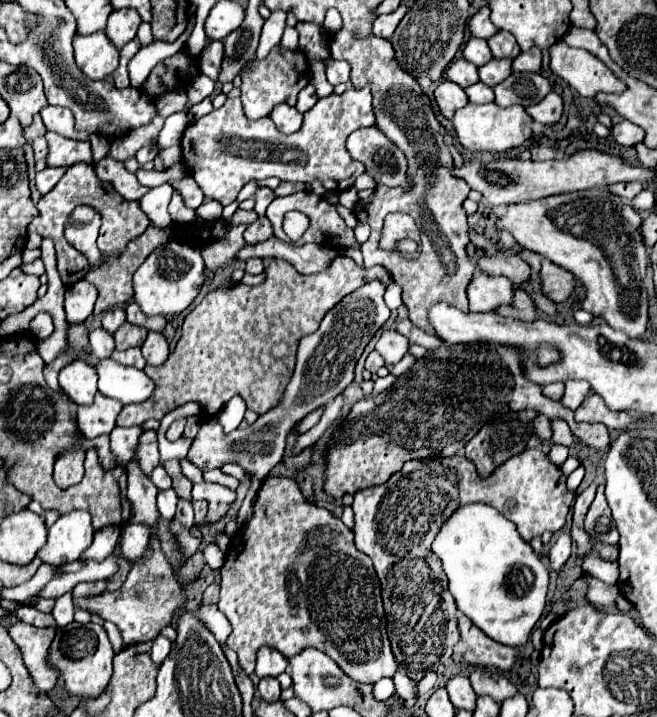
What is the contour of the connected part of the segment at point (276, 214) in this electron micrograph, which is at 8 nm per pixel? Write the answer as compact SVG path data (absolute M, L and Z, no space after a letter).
M306 190L296 192L296 194L290 194L290 196L284 196L284 198L277 197L268 206L265 215L270 220L273 226L274 236L277 238L281 240L290 240L283 230L284 216L288 210L300 210L300 212L304 212L304 214L310 218L310 228L304 232L302 238L300 238L296 244L314 243L320 244L320 246L326 246L326 248L360 246L358 240L356 240L356 236L354 236L354 232L352 232L352 228L346 226L344 218L336 212L336 208L330 206L324 198L320 198L320 196L312 194L312 192L306 192Z

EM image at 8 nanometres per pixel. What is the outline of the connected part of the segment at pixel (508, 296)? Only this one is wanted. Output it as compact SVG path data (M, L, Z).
M476 274L468 284L470 312L490 312L502 304L514 300L514 286L508 278L492 278L488 274Z

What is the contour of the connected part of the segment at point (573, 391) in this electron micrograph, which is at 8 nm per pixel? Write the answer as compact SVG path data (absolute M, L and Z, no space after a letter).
M568 380L560 404L566 406L566 408L570 408L570 410L576 410L576 408L582 404L582 400L586 398L588 392L590 392L590 385L588 382Z

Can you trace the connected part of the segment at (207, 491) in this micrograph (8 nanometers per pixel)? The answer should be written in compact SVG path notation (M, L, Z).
M210 482L194 484L192 496L194 496L194 500L208 500L208 504L210 504L208 516L204 518L204 522L220 520L226 514L230 502L234 502L234 498L236 498L234 490L220 486L220 484L210 484Z

